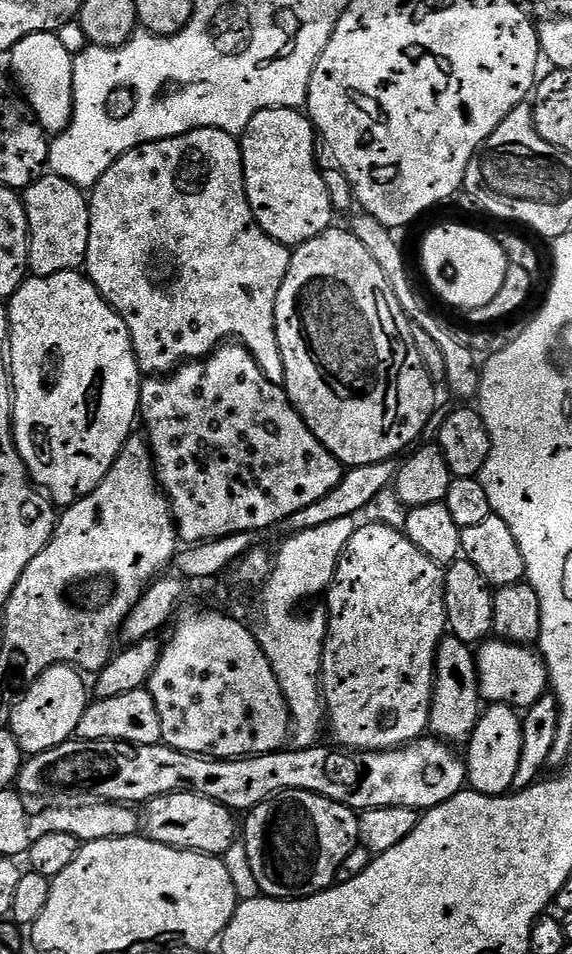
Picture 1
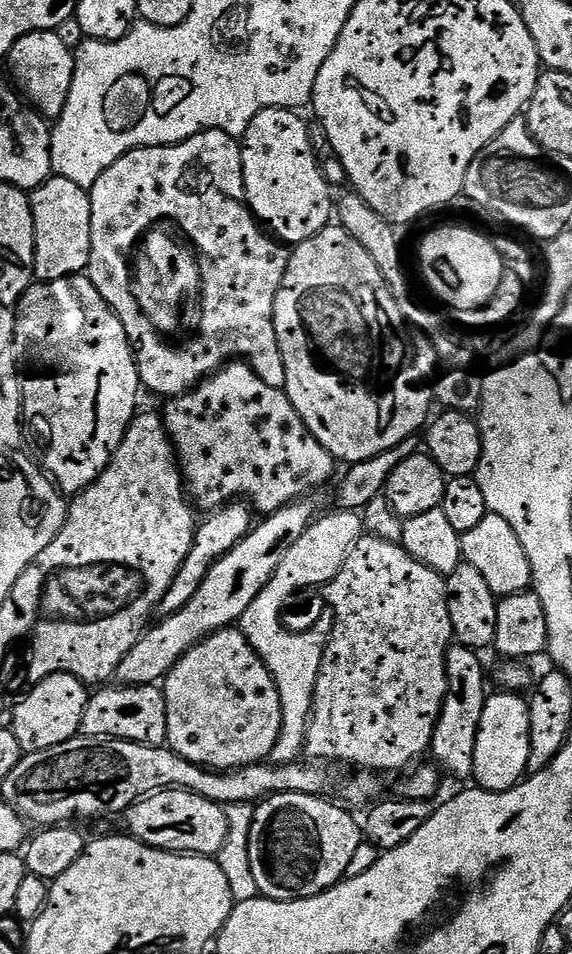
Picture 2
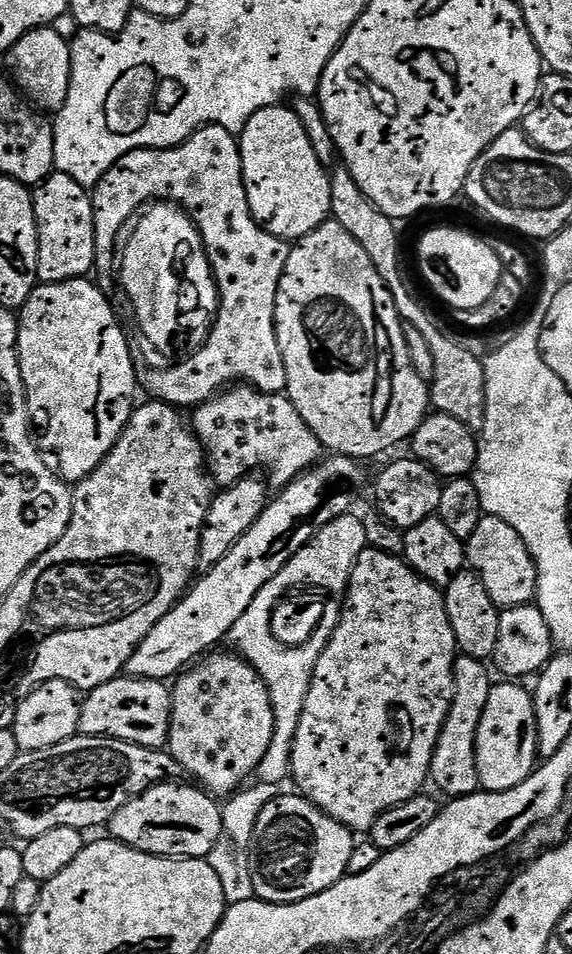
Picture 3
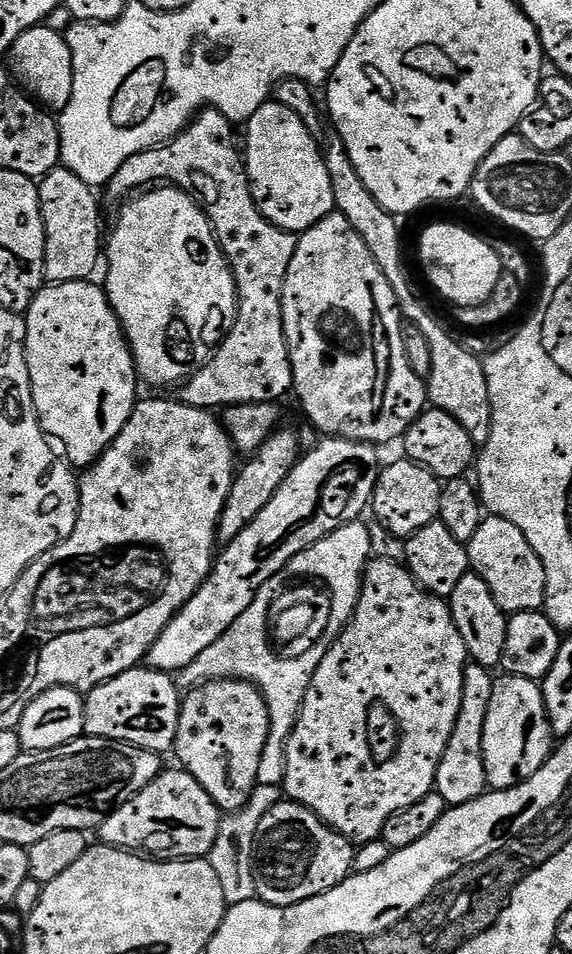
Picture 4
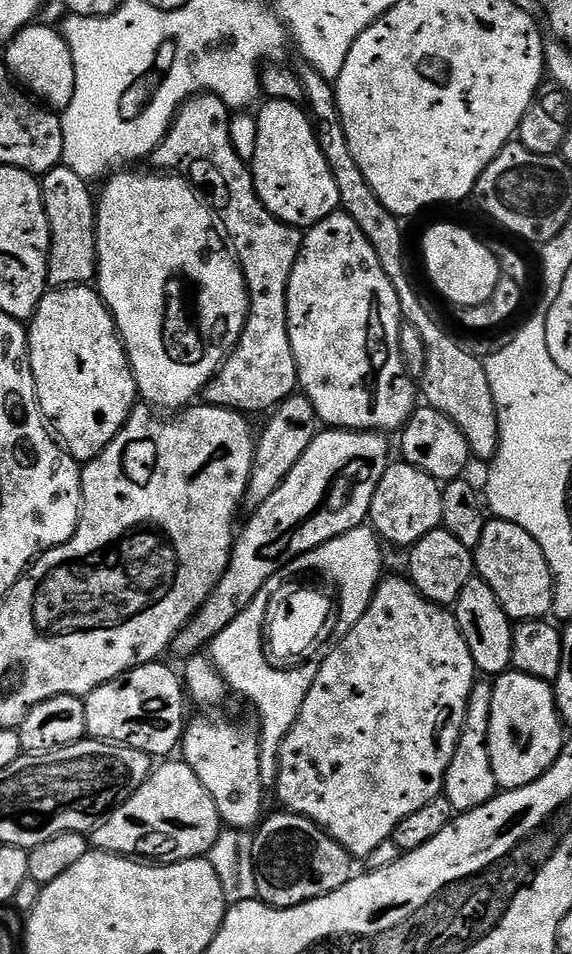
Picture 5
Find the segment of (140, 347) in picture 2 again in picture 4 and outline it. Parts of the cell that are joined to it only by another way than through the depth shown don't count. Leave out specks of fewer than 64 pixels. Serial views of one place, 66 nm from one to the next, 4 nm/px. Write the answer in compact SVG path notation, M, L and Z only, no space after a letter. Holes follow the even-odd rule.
M217 108L203 109L180 135L167 144L148 152L126 158L106 185L106 193L112 200L123 201L129 194L151 189L153 186L175 186L188 193L208 216L216 241L232 269L236 279L236 321L224 341L220 343L210 362L203 364L194 375L179 385L178 399L182 404L209 410L227 410L240 404L276 404L284 395L293 391L292 367L286 346L286 334L282 322L282 290L286 282L286 270L290 270L290 258L294 258L297 233L274 226L258 210L248 183L248 170L241 153L232 145L234 125Z

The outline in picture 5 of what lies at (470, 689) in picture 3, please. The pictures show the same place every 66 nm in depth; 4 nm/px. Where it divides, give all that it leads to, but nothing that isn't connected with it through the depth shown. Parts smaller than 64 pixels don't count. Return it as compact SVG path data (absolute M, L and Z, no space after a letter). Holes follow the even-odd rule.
M477 679L468 699L462 734L458 738L454 758L450 758L450 766L446 770L444 779L442 795L450 802L453 813L459 814L474 810L478 806L490 802L498 794L498 785L490 766L490 750L488 749L491 705L492 684L487 679Z

